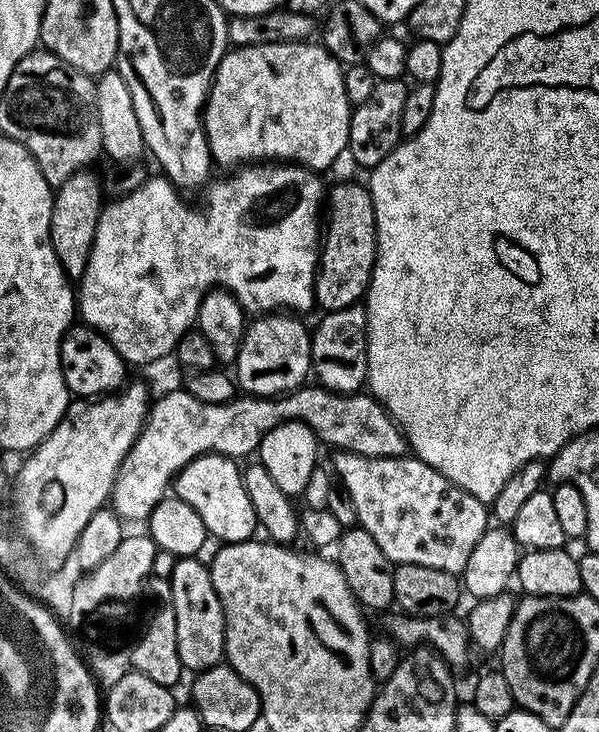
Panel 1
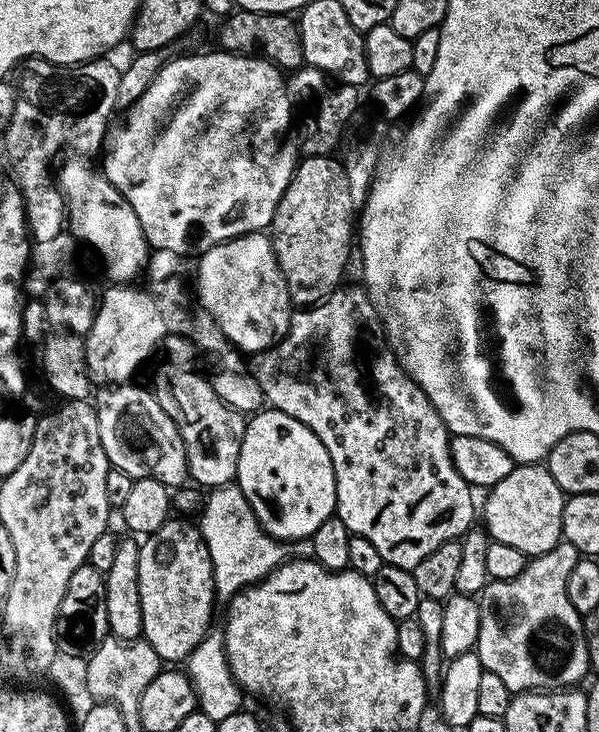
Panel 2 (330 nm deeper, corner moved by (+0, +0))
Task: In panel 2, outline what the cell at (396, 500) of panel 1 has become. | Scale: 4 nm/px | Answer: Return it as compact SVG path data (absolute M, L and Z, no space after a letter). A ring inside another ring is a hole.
M341 287L327 300L321 300L318 304L304 306L293 311L287 336L276 347L268 349L259 357L260 365L255 365L254 368L256 380L260 384L260 389L264 391L265 401L271 407L277 408L282 414L290 414L290 418L302 422L302 426L310 429L318 438L318 442L322 442L322 446L326 446L326 454L330 454L330 462L334 468L334 478L336 479L335 519L342 521L353 537L369 543L371 547L378 550L383 563L411 570L414 566L418 566L418 562L422 562L422 558L426 558L426 554L430 554L430 550L438 550L438 546L442 546L442 542L450 542L463 537L465 531L473 527L472 515L476 512L475 508L472 507L474 489L462 478L462 474L458 474L458 470L450 462L436 465L427 464L426 461L420 460L413 468L407 468L404 465L404 436L447 437L449 430L442 422L438 410L434 410L430 398L426 398L426 394L418 386L418 382L414 382L414 378L404 371L397 349L390 343L388 333L384 331L380 309L376 307L371 295L363 287L360 287L361 289L348 287Z

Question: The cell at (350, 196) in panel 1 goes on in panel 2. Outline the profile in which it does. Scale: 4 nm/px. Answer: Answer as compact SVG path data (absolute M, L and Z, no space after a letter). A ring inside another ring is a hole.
M305 155L296 166L290 186L278 202L278 210L270 225L272 245L276 251L276 260L284 271L288 282L288 292L296 306L311 306L327 300L345 283L344 271L348 268L348 259L354 256L354 237L358 232L358 206L354 194L350 194L350 178L347 167L336 161L335 155Z

